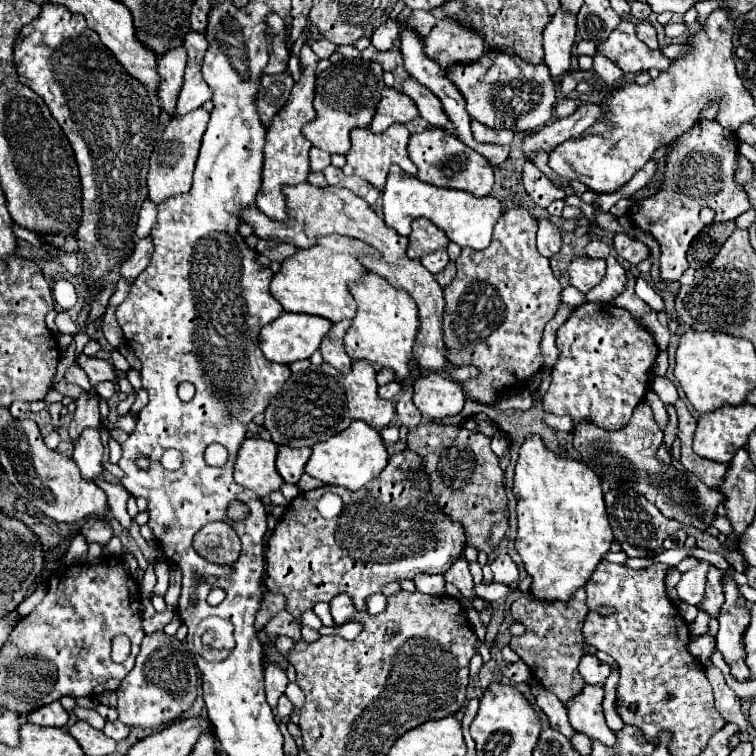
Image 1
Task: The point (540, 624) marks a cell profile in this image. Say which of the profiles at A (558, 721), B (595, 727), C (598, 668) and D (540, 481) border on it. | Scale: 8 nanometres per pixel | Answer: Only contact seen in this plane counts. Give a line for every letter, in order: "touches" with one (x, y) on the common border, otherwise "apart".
A: touches (548, 691)
B: touches (574, 696)
C: touches (580, 673)
D: touches (556, 601)

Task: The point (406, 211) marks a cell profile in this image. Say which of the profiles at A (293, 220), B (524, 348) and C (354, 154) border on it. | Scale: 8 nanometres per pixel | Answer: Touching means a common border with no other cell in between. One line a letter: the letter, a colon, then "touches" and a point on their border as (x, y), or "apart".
A: touches (392, 228)
B: touches (491, 237)
C: touches (385, 179)

